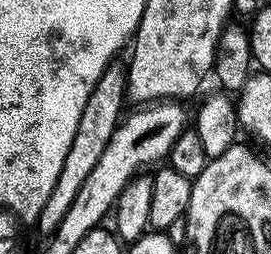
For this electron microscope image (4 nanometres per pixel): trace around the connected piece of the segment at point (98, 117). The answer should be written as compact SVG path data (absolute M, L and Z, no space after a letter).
M113 61L107 67L105 73L97 81L93 92L90 93L85 108L82 109L81 119L78 121L77 133L74 134L73 144L70 145L69 152L65 155L65 162L61 167L60 176L54 186L53 193L45 203L45 207L39 214L35 224L36 230L40 230L49 237L56 231L57 225L61 223L65 212L73 203L73 198L77 195L81 185L85 183L86 177L93 171L93 166L97 165L98 158L104 153L106 145L111 140L123 117L123 103L127 101L127 76L126 68Z

